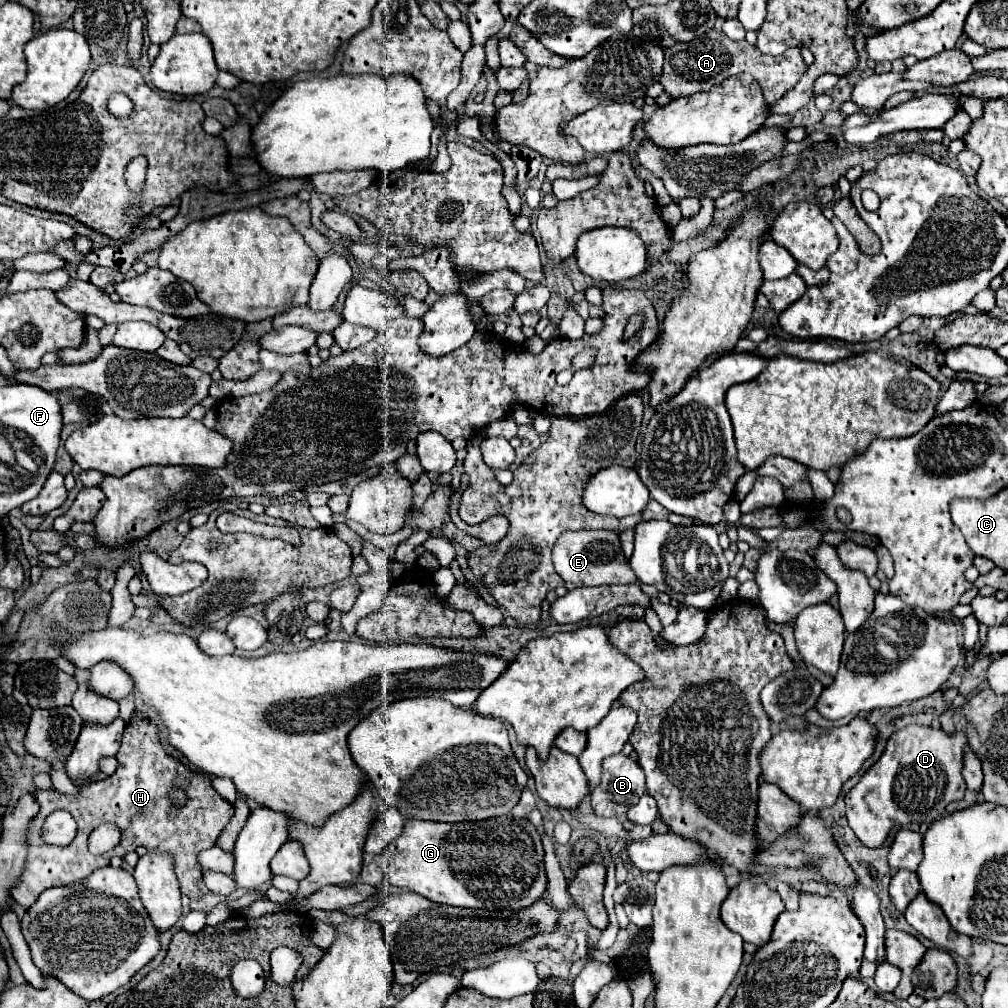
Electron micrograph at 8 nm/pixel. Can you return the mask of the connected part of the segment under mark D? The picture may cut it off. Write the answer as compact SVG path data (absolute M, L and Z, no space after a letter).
M907 725L895 731L883 755L875 765L867 769L861 781L845 795L847 821L859 841L867 847L881 847L893 827L895 817L941 817L945 807L953 801L961 801L967 785L961 775L963 757L967 747L967 735L945 733L943 729L925 725Z

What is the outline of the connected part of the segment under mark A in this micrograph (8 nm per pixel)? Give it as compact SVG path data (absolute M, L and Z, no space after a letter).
M713 29L707 35L693 39L691 43L677 43L665 49L665 65L659 83L675 99L675 97L689 97L699 91L709 91L713 85L719 85L727 77L739 73L751 73L763 87L763 95L767 103L773 105L791 87L797 85L797 81L803 77L805 71L807 65L799 49L787 49L783 55L771 57L771 55L763 55L757 47L749 45L747 41L731 41L729 37L725 37L721 29Z

